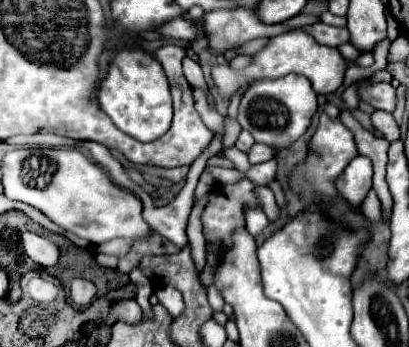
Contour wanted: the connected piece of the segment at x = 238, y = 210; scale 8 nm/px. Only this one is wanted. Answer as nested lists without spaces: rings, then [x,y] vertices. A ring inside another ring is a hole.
[[[241,180],[229,186],[217,186],[209,204],[201,214],[203,232],[209,242],[215,242],[223,234],[231,234],[237,226],[245,224],[243,206],[259,206],[253,196],[253,182]]]

